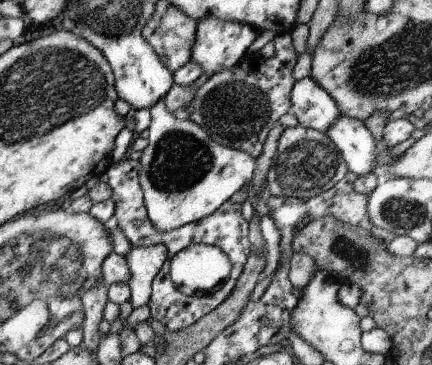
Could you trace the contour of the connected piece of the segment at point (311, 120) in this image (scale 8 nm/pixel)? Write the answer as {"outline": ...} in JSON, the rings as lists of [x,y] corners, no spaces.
{"outline":[[[310,76],[294,82],[289,92],[289,104],[298,124],[321,133],[342,115],[331,96]]]}

